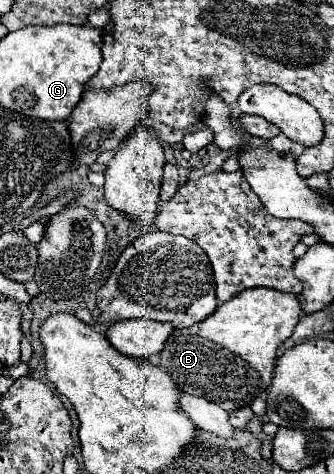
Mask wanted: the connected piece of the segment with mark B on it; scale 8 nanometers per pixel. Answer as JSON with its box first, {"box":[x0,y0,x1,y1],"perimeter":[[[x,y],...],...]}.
{"box":[156,289,302,411],"perimeter":[[[246,289],[236,295],[232,301],[222,303],[208,319],[184,327],[174,329],[166,339],[162,353],[156,357],[156,365],[172,375],[174,383],[188,395],[204,397],[226,411],[234,411],[240,407],[248,407],[256,397],[260,397],[272,381],[272,371],[276,363],[276,353],[282,343],[292,335],[298,319],[302,317],[300,299],[296,295],[286,295],[274,289]]]}

